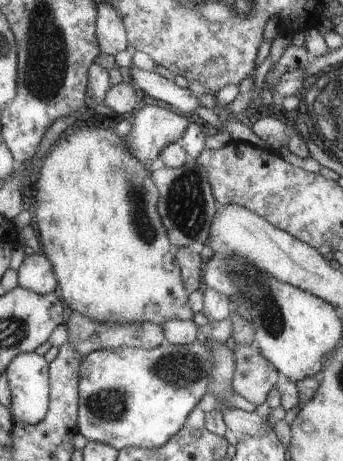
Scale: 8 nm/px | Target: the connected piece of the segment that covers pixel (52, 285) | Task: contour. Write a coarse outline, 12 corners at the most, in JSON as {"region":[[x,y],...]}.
{"region":[[46,255],[24,258],[18,286],[43,295],[58,290]]}

